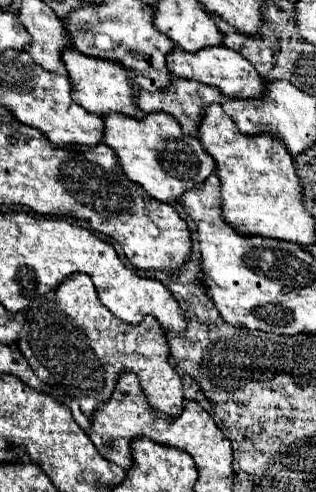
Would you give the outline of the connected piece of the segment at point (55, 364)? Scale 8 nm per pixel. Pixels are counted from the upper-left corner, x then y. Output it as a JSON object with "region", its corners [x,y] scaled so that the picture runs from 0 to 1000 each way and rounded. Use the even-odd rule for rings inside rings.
{"region":[[[228,555],[209,563],[171,591],[114,604],[82,632],[82,652],[57,685],[57,709],[82,726],[101,754],[158,787],[196,795],[222,811],[241,811],[253,823],[253,835],[278,848],[310,831],[310,823],[335,819],[361,795],[361,778],[373,774],[373,762],[386,754],[424,754],[443,770],[443,783],[456,791],[456,803],[468,807],[475,823],[506,835],[532,839],[544,848],[576,839],[576,774],[570,762],[544,750],[532,738],[532,689],[513,673],[506,657],[487,644],[449,648],[437,661],[392,657],[361,636],[348,636],[310,608],[291,567],[272,555]]]}

